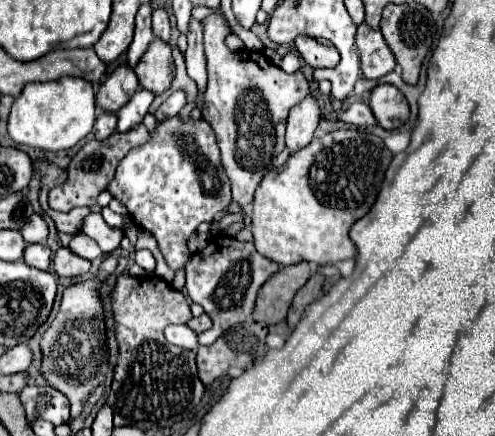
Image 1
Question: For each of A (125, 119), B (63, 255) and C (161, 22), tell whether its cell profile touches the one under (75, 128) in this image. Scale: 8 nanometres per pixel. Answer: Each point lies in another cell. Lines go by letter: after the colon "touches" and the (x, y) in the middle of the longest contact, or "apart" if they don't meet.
A: apart
B: apart
C: apart

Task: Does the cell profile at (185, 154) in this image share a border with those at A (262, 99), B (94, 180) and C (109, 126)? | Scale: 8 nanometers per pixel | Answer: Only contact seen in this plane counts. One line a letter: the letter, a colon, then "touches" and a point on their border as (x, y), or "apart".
A: touches (219, 156)
B: touches (124, 157)
C: apart

